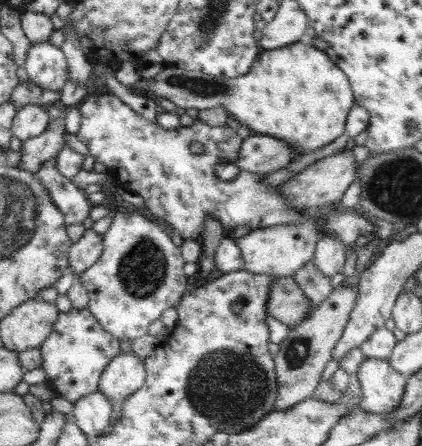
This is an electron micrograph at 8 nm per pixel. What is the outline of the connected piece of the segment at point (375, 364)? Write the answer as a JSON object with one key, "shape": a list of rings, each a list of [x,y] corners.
{"shape":[[[374,357],[362,359],[354,376],[360,385],[360,395],[362,395],[358,407],[364,412],[384,416],[384,422],[387,422],[386,416],[396,410],[398,402],[402,399],[406,384],[405,378],[398,375],[398,372],[388,364],[387,359],[375,359]]]}

